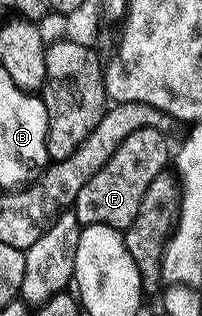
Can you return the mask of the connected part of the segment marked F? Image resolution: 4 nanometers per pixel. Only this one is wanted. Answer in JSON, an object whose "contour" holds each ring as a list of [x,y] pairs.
{"contour":[[[142,128],[129,134],[129,138],[117,146],[115,153],[76,196],[73,211],[80,225],[104,224],[126,230],[134,222],[150,183],[168,167],[167,140],[163,135],[160,129]]]}

